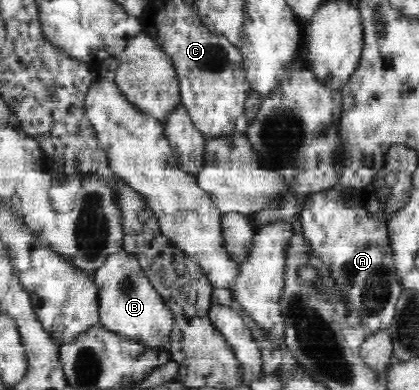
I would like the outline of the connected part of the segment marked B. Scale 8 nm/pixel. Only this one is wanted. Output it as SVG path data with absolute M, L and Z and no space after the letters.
M111 255L105 261L105 267L101 266L101 271L97 271L94 284L98 291L100 326L149 347L169 345L173 312L131 255Z

